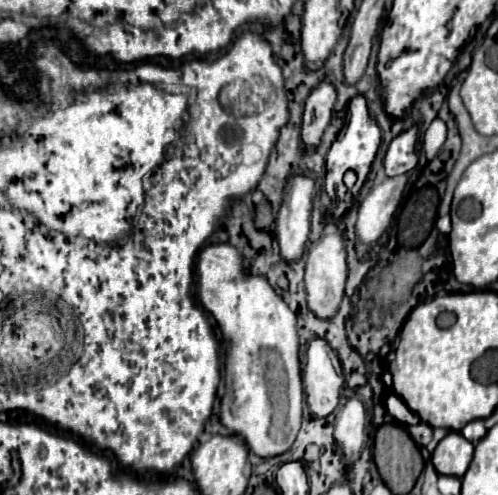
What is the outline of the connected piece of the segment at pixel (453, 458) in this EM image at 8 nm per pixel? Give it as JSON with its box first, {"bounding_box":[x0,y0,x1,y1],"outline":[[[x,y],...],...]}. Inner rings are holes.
{"bounding_box":[432,432,474,478],"outline":[[[448,432],[432,454],[432,464],[438,474],[462,478],[474,458],[474,444],[460,432]]]}

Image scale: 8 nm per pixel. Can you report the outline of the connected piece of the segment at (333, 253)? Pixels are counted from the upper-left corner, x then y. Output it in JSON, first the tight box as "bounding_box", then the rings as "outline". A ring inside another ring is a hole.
{"bounding_box":[304,232,346,320],"outline":[[[340,232],[324,234],[318,242],[314,242],[308,260],[306,260],[306,276],[304,276],[304,286],[306,286],[306,300],[308,300],[308,310],[318,316],[320,320],[330,320],[336,316],[340,302],[344,298],[344,284],[346,284],[346,246],[342,242]]]}

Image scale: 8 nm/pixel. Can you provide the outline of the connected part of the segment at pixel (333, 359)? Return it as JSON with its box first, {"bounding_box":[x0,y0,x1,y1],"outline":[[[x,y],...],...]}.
{"bounding_box":[302,338,344,418],"outline":[[[312,338],[308,342],[302,382],[308,412],[314,418],[326,418],[338,408],[344,386],[344,372],[336,352],[328,346],[328,342],[320,338]]]}

